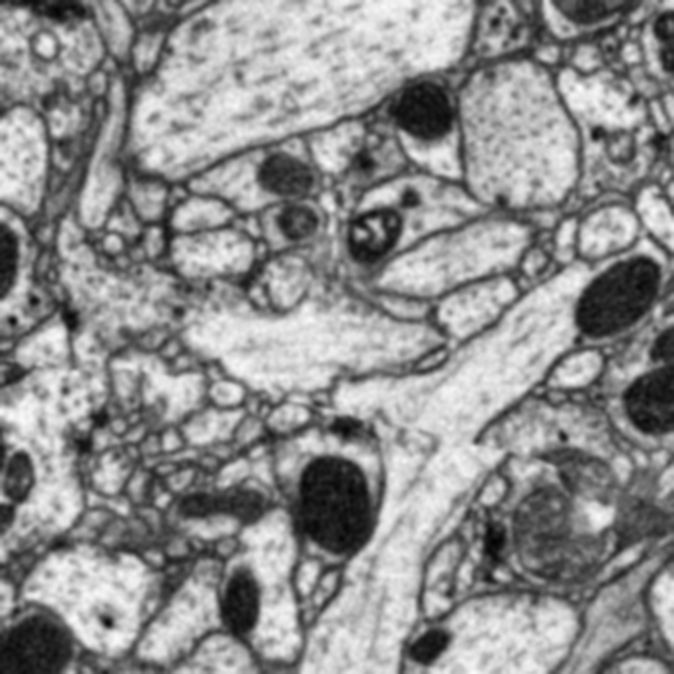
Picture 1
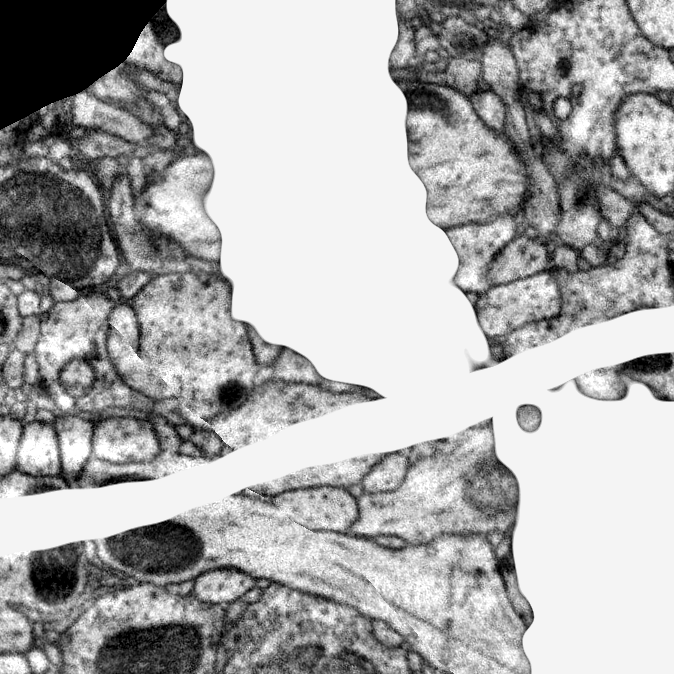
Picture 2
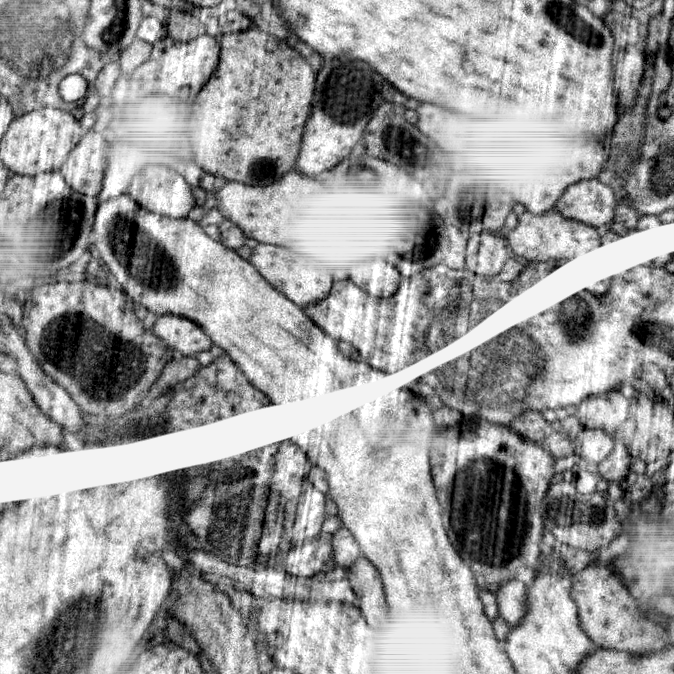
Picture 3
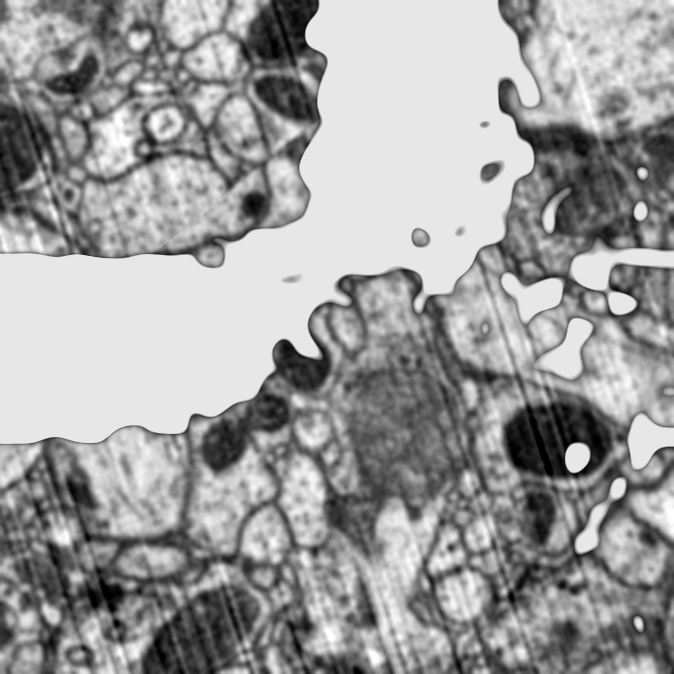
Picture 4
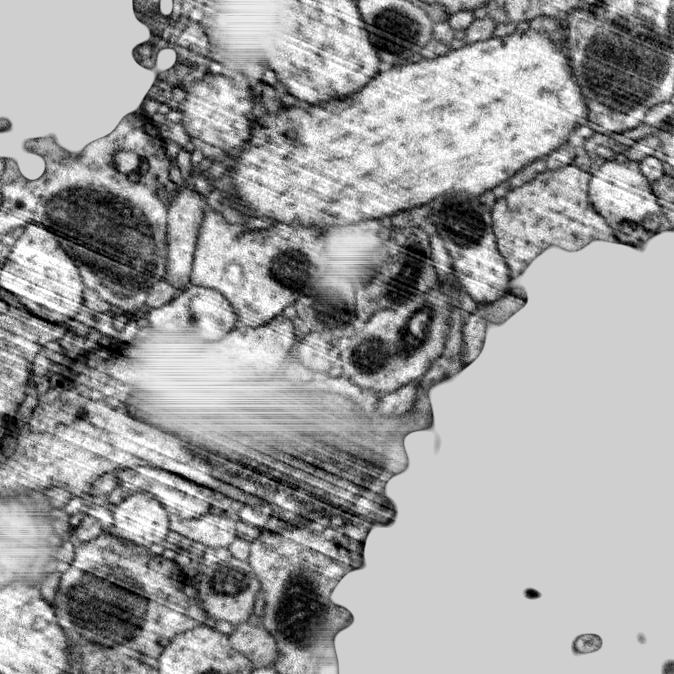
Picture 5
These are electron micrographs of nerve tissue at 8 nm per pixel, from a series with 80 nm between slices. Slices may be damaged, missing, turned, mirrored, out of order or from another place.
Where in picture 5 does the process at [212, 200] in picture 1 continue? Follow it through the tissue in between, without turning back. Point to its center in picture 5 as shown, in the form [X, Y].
[202, 312]

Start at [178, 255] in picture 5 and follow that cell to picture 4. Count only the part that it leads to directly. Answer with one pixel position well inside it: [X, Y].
[143, 560]

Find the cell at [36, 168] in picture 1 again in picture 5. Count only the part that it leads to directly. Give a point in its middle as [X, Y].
[39, 272]

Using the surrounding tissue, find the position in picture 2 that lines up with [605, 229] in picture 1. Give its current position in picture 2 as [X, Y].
[127, 439]

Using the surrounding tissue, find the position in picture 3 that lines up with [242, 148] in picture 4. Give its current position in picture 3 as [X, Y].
[179, 189]

